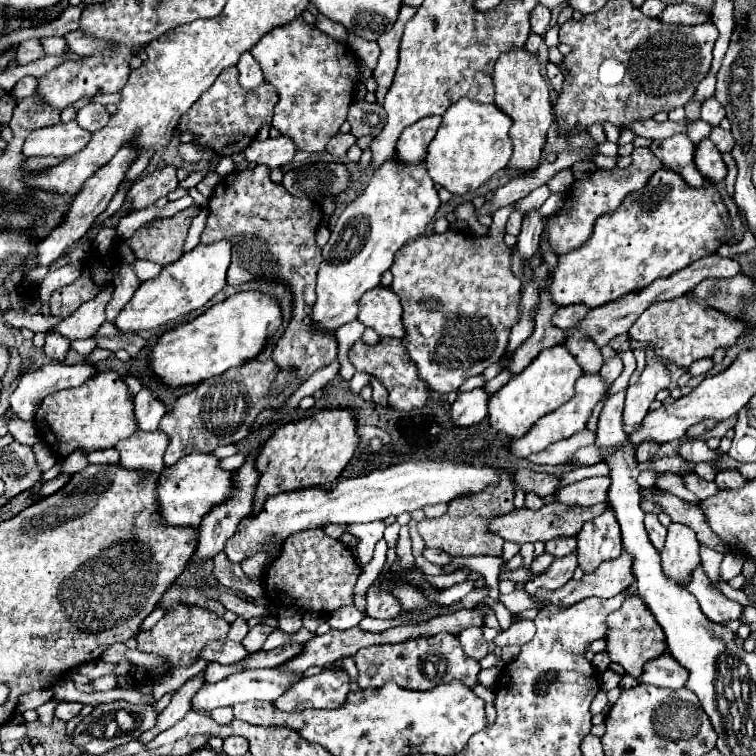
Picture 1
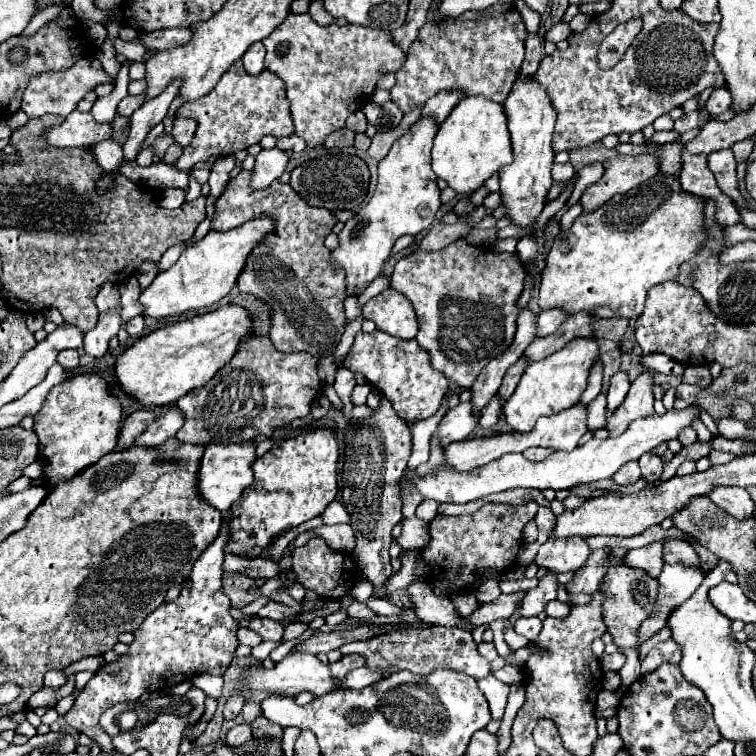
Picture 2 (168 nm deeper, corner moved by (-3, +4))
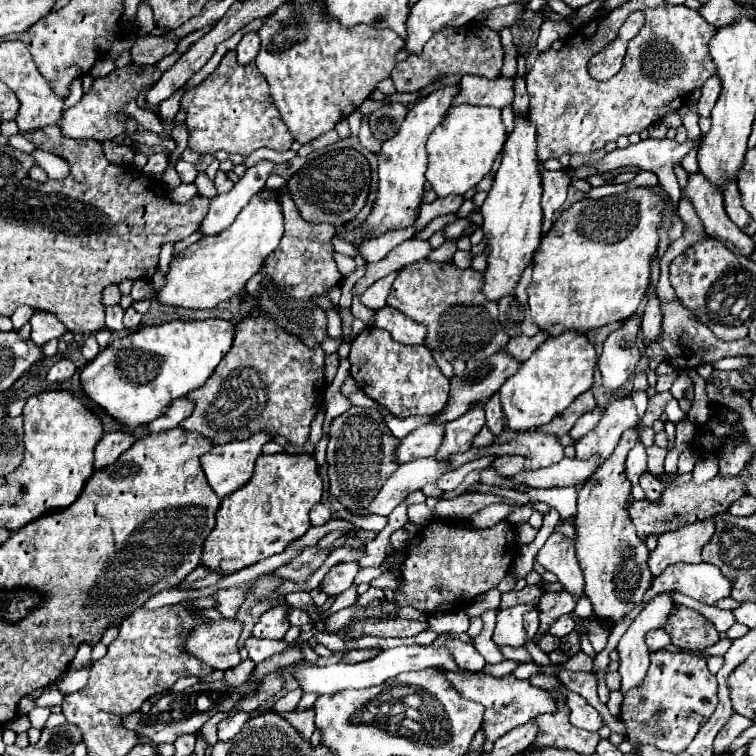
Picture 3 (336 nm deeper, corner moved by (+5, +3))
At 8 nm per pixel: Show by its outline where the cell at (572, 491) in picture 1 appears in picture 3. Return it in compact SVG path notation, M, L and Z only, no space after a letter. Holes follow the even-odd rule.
M637 443L629 455L627 455L627 461L625 461L625 475L627 479L631 481L631 485L637 485L639 481L639 475L647 471L647 455L645 455L645 447L643 443Z

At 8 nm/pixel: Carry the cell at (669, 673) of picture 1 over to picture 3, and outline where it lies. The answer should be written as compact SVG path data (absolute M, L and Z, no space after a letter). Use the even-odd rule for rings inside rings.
M659 629L659 631L649 633L649 637L645 637L645 641L647 641L649 651L661 651L661 649L665 649L671 643L671 637L665 631Z

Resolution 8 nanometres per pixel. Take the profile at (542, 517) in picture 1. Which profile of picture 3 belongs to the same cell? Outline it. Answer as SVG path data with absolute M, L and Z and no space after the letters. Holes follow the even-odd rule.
M719 473L717 477L709 479L707 483L695 483L693 479L687 483L673 483L669 487L663 489L663 495L659 501L647 501L647 499L633 499L627 507L629 517L635 525L635 531L639 535L639 539L645 541L647 535L651 533L665 533L665 531L675 531L685 523L697 523L697 521L705 521L709 517L713 517L715 513L727 511L729 505L747 495L745 491L745 479L741 475L723 475Z

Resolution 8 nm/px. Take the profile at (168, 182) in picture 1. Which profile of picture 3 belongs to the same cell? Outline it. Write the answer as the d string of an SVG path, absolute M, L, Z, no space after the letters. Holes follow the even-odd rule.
M227 51L219 67L201 85L185 91L181 109L187 113L187 147L197 155L213 155L219 149L227 153L249 155L259 147L285 151L293 143L287 125L281 121L281 115L273 105L269 83L265 83L265 77L261 77L255 63L245 67L237 65L235 51Z

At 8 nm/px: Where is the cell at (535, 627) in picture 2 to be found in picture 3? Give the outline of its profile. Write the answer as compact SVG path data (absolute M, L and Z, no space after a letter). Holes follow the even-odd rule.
M529 611L525 615L525 631L527 631L527 637L533 639L535 633L539 629L539 617L537 617L537 611Z

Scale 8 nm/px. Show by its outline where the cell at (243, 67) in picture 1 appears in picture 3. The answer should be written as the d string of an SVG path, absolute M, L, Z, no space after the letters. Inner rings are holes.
M247 33L237 45L237 63L249 65L257 57L257 53L259 53L259 37L257 33Z

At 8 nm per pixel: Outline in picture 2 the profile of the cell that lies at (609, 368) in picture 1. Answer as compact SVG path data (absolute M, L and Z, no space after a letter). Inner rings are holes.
M599 394L593 404L587 406L587 428L589 430L601 430L605 426L605 408L607 408L607 400L605 400L605 394Z

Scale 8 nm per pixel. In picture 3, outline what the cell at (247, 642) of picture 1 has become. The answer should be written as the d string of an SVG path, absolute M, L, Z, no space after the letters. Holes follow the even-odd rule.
M273 607L261 615L261 619L253 627L253 637L259 639L283 639L289 623L285 621L285 607Z

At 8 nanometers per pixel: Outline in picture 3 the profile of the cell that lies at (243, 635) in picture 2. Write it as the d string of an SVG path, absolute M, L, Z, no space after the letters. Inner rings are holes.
M249 637L245 641L245 649L249 653L249 659L253 659L255 663L269 659L271 655L283 651L285 647L287 647L285 641L271 641L271 639L257 639L257 637Z

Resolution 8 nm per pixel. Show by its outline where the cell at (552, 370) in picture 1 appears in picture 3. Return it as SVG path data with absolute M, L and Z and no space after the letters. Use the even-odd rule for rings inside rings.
M565 331L557 337L549 337L499 389L507 427L513 431L527 431L547 425L553 417L561 415L577 395L593 385L595 365L595 347L583 333Z

